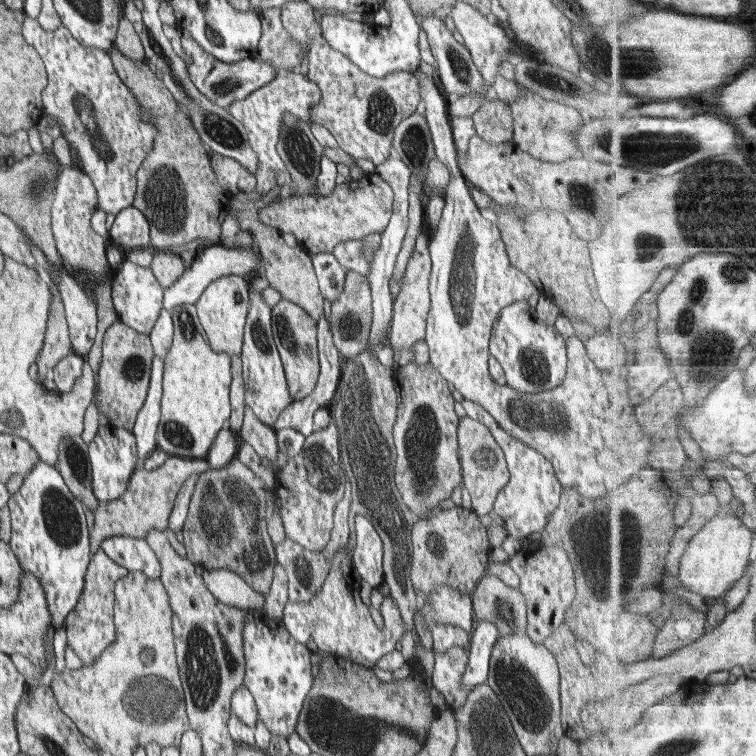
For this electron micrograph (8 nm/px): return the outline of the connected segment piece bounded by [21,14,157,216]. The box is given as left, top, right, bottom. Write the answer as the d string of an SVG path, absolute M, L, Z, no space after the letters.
M26 14L22 22L21 33L25 41L37 50L47 70L47 85L42 91L43 111L57 120L61 126L61 135L71 148L75 148L79 168L92 179L97 190L99 207L107 214L116 216L134 202L137 170L144 157L153 149L153 138L157 133L155 122L152 116L143 118L138 101L118 76L108 52L93 46L82 46L62 24L56 30L44 30L36 18Z

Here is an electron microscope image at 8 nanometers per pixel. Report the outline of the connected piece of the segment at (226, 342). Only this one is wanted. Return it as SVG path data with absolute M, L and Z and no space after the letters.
M238 275L222 276L211 282L200 299L196 300L196 314L206 334L210 348L217 353L226 353L228 358L241 356L244 325L248 315L249 284L245 277Z

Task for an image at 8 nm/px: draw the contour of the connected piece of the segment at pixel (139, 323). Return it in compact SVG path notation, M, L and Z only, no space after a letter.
M125 259L112 273L112 302L116 314L118 314L118 321L140 334L149 336L152 328L156 325L156 320L163 308L164 291L165 289L157 281L150 267L138 266Z

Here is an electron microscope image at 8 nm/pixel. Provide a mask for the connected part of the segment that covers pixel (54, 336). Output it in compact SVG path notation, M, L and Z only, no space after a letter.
M54 281L48 282L52 292L52 310L48 317L47 330L44 336L44 346L38 353L36 360L38 368L38 379L36 383L43 382L48 372L54 369L60 360L70 354L71 340L69 329L66 322L65 310L61 290Z

